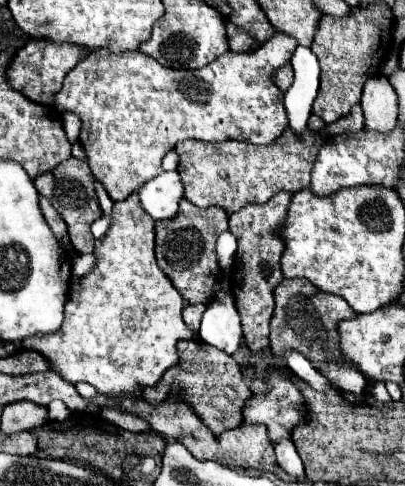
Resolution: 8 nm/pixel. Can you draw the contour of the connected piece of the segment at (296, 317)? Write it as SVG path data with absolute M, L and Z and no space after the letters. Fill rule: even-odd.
M292 278L292 280L282 280L282 284L274 290L274 300L276 300L276 310L270 324L270 350L278 358L280 368L286 366L282 362L282 352L288 350L300 352L304 358L312 362L316 370L328 364L346 364L354 368L350 360L342 358L342 350L338 346L340 336L336 332L338 322L358 316L358 312L354 312L344 298L322 292L304 278ZM328 350L330 350L330 358L328 358Z

